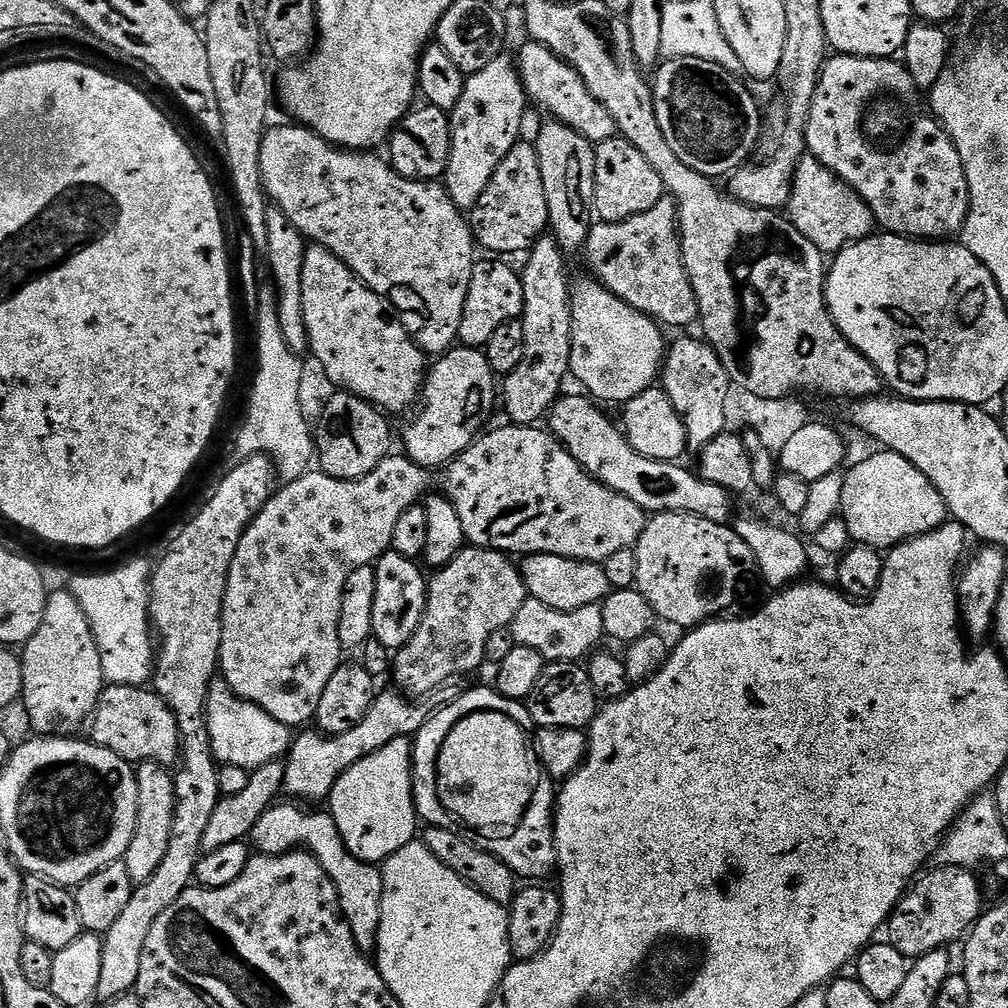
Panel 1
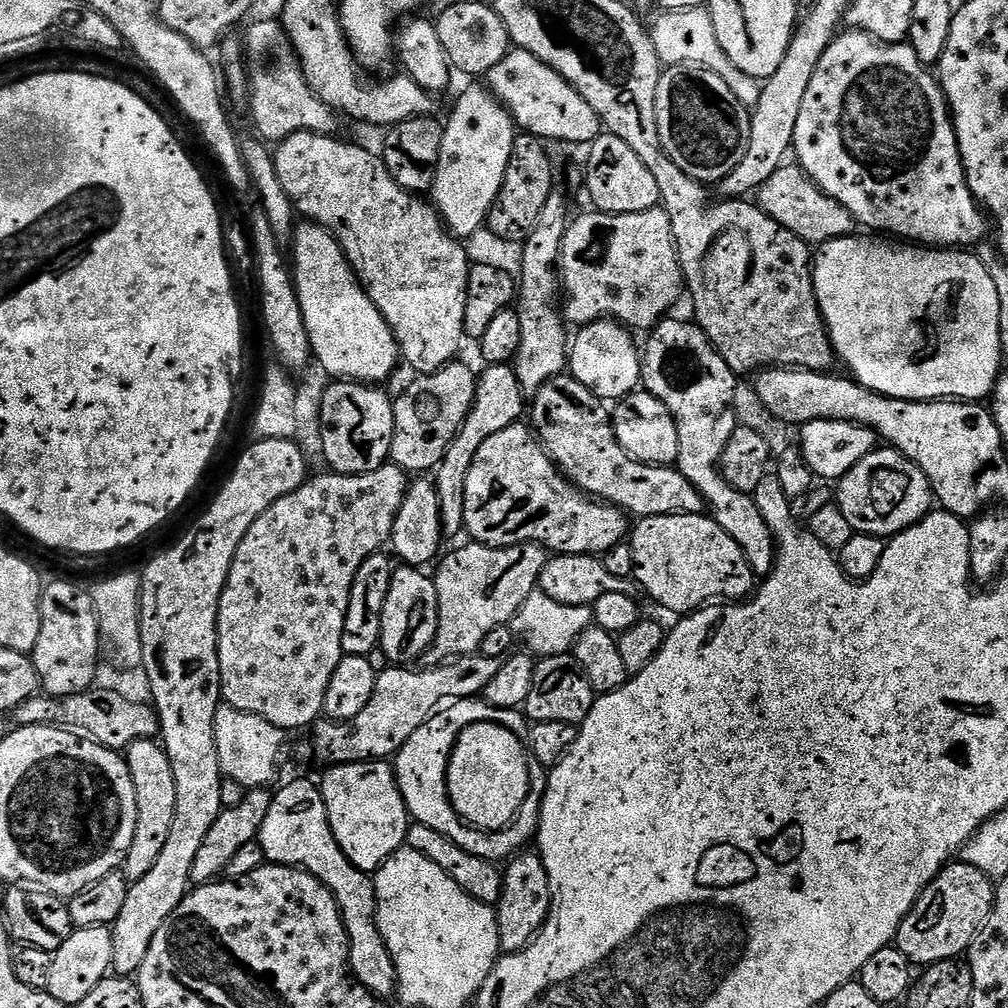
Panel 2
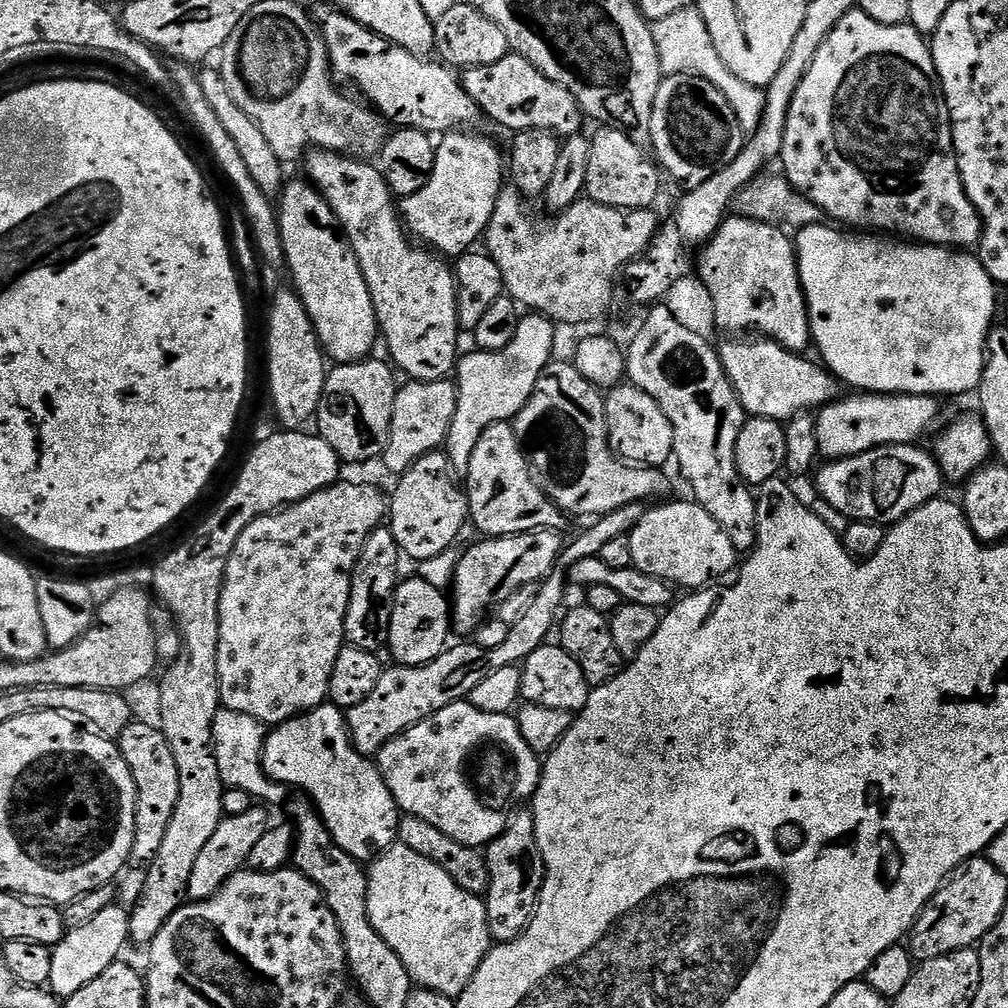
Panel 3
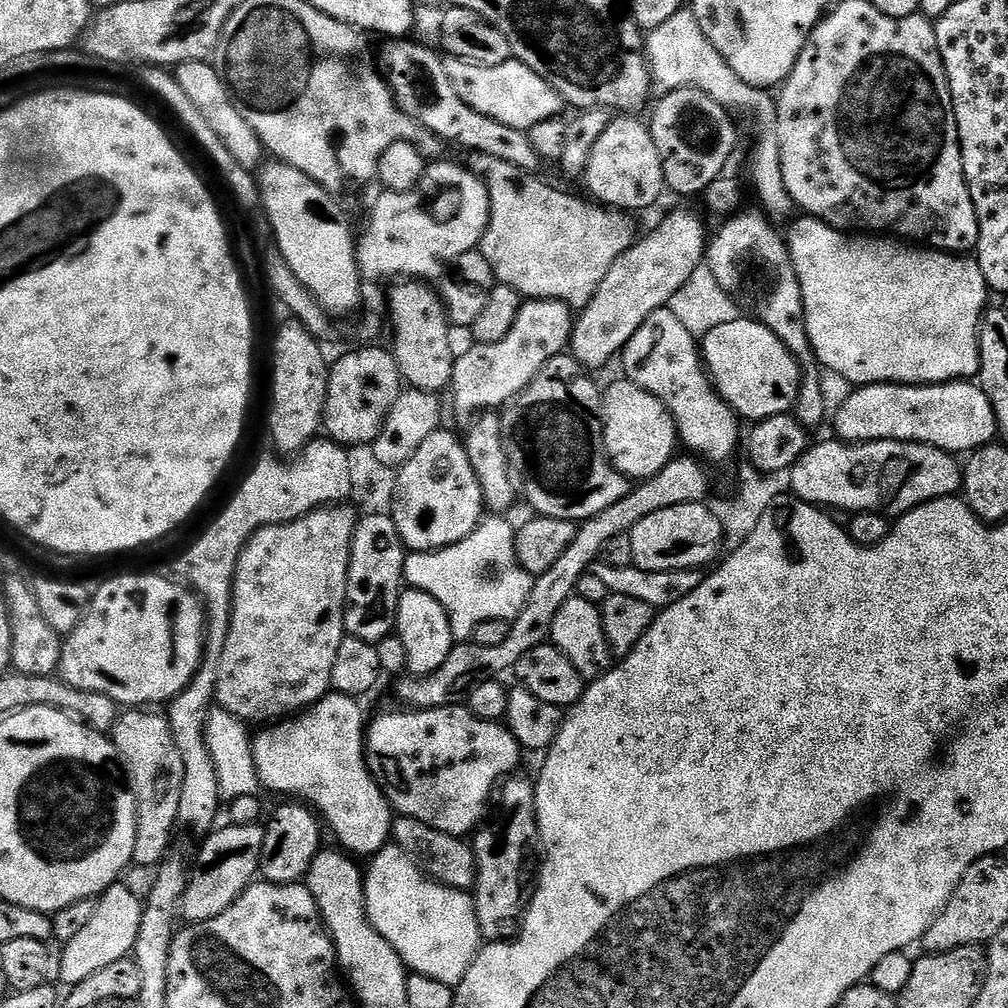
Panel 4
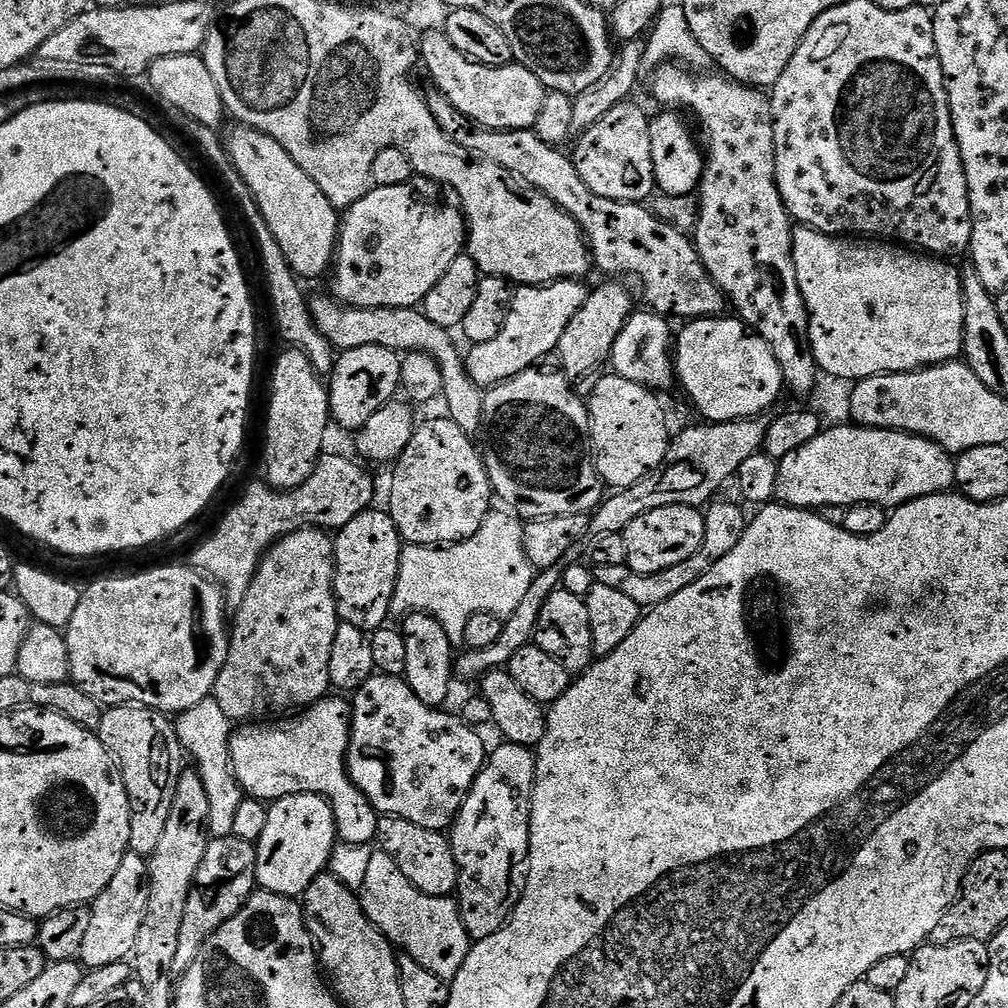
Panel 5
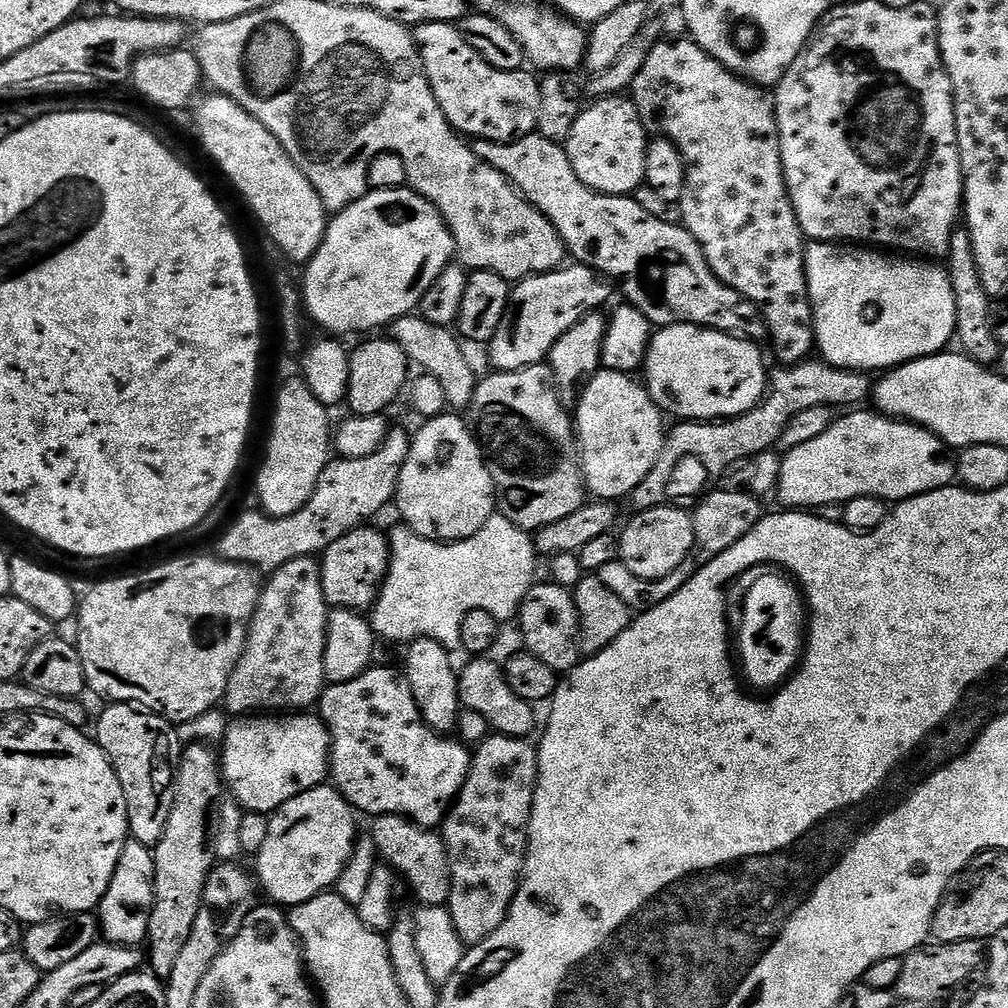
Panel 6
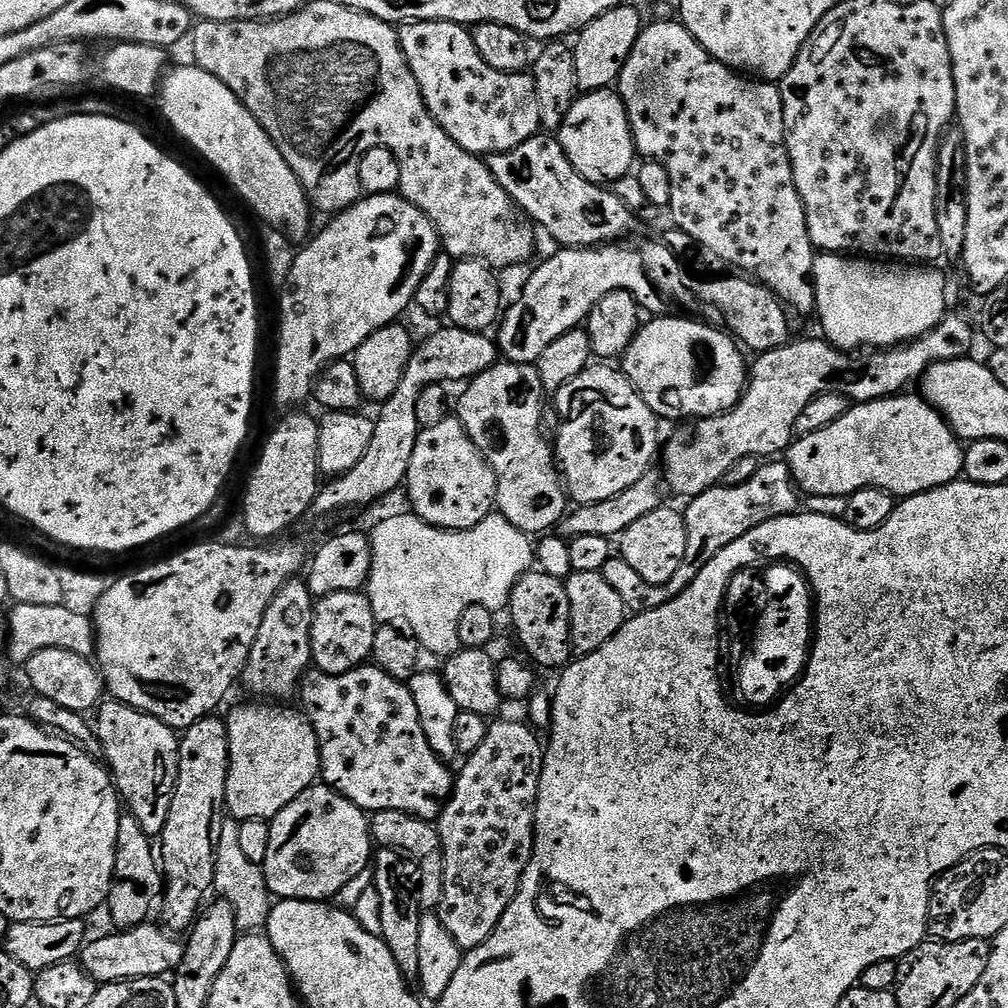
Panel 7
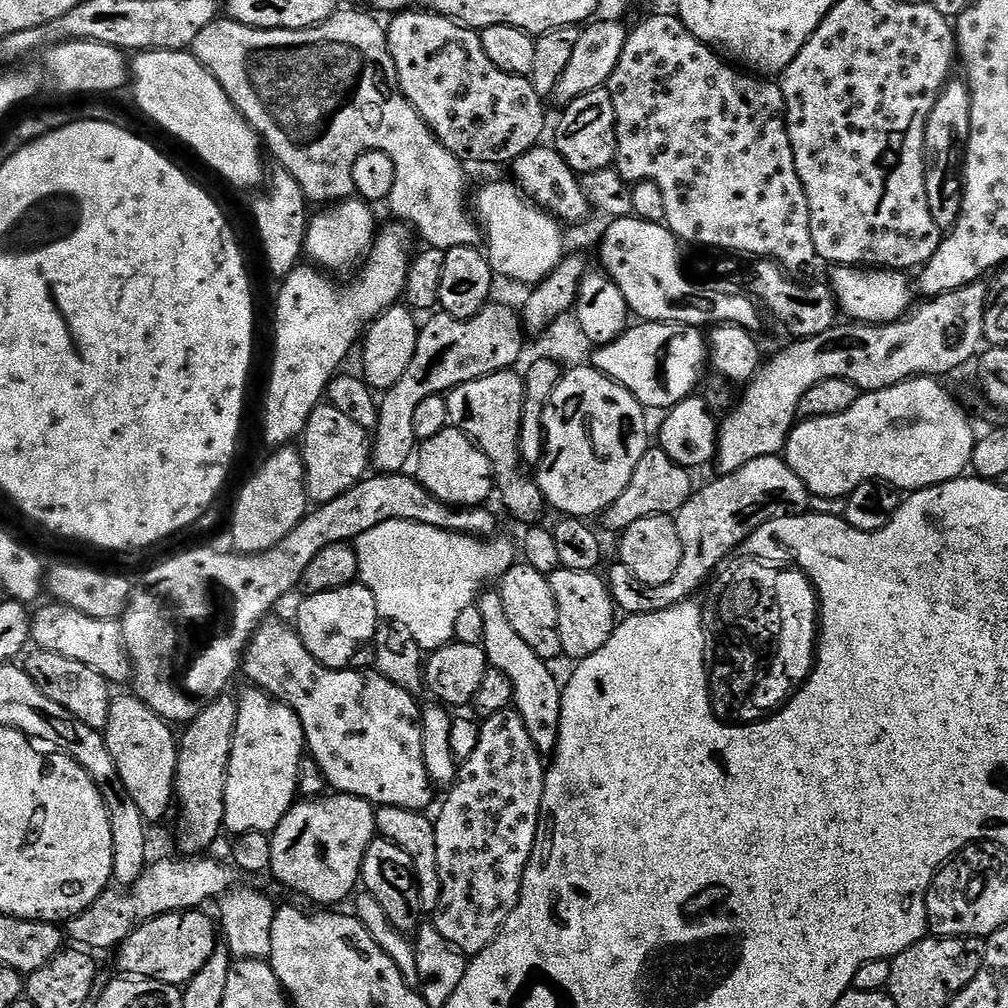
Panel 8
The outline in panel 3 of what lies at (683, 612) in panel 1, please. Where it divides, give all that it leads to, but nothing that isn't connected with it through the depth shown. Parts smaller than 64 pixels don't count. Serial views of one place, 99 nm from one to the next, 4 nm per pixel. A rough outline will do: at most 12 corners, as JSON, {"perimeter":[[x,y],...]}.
{"perimeter":[[688,498],[627,533],[633,568],[703,590],[737,567],[722,526]]}

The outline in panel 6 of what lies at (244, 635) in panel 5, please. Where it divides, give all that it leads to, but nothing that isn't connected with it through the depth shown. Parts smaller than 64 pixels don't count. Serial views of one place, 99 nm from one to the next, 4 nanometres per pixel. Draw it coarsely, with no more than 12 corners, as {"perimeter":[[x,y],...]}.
{"perimeter":[[319,563],[267,580],[222,701],[303,713],[326,687]]}

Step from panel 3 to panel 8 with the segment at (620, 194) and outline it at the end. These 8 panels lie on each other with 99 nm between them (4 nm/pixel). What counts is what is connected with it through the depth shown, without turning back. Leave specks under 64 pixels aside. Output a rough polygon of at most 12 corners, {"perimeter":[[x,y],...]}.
{"perimeter":[[607,87],[563,109],[554,147],[578,174],[613,167]]}

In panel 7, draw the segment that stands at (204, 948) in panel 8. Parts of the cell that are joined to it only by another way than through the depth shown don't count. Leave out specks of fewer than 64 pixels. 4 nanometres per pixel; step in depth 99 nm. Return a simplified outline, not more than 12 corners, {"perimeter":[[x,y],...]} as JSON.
{"perimeter":[[145,922],[85,943],[80,967],[100,986],[164,978],[184,944]]}

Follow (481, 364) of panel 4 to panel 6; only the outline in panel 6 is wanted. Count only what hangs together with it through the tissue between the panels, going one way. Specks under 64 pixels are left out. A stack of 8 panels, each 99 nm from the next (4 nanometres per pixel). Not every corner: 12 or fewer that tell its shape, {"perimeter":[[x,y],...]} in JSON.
{"perimeter":[[575,262],[519,281],[491,367],[544,364],[613,285]]}

